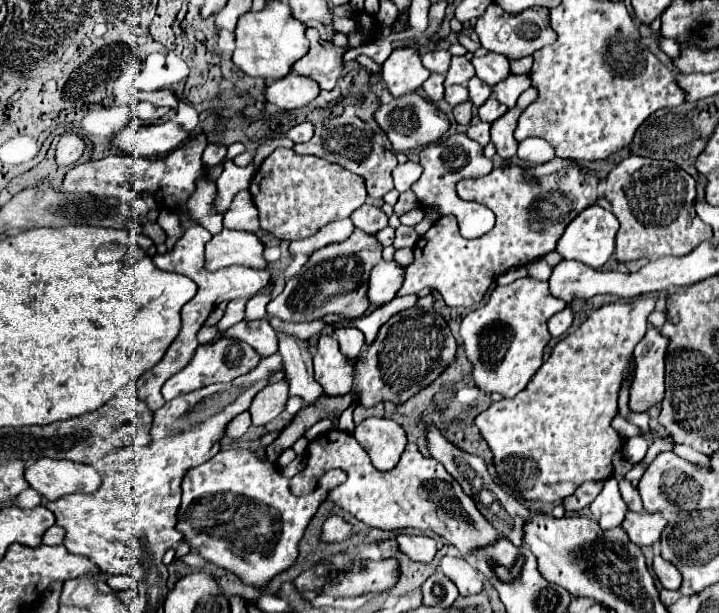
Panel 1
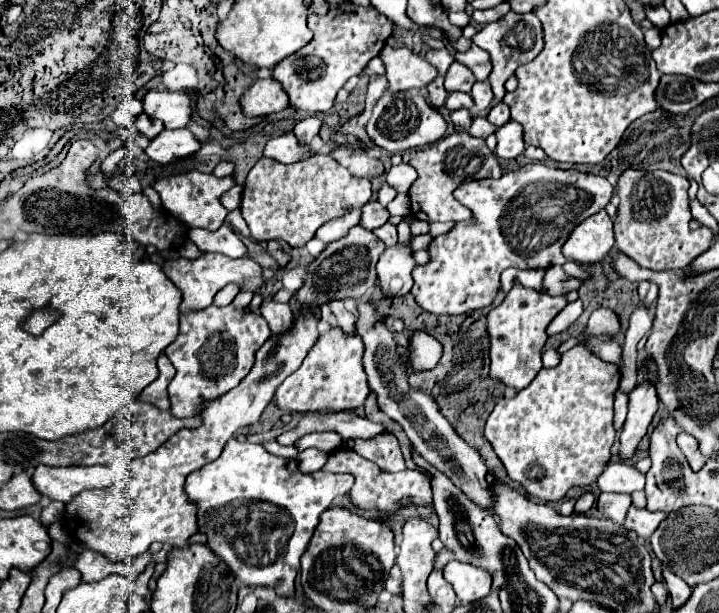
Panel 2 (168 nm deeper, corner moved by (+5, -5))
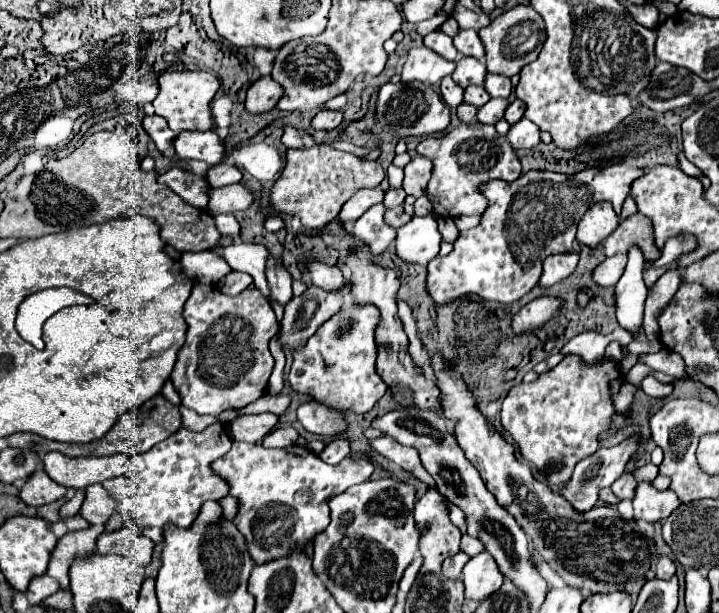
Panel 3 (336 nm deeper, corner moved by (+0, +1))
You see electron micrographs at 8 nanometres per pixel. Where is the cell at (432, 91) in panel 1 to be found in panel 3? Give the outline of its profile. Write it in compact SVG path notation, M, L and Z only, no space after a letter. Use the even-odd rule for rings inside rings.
M446 76L446 78L442 80L440 92L442 92L442 98L444 98L444 102L446 102L448 106L454 106L454 108L456 108L458 104L464 102L464 88L458 86L450 76Z

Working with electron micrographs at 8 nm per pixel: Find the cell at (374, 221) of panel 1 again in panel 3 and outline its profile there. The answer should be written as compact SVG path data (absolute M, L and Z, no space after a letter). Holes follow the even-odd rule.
M388 188L386 196L384 196L384 206L386 208L394 208L394 206L400 206L406 198L406 192L404 188Z

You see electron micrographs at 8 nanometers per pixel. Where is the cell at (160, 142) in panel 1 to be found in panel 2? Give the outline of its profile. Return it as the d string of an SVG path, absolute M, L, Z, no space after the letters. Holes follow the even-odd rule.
M163 130L161 134L157 134L149 146L145 148L145 154L159 164L167 164L173 162L177 158L185 158L191 156L199 150L199 140L187 130Z

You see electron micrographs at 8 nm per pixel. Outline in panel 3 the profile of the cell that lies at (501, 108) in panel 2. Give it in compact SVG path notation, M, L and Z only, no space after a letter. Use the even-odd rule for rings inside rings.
M514 100L514 102L508 106L504 118L506 118L510 124L516 124L516 122L524 116L524 112L526 112L526 104L524 104L522 100Z

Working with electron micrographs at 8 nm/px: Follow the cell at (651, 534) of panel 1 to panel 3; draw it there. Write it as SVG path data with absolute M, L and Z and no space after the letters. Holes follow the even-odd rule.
M648 480L638 482L632 502L634 502L634 518L646 522L664 520L682 504L682 500L672 490L660 492Z

